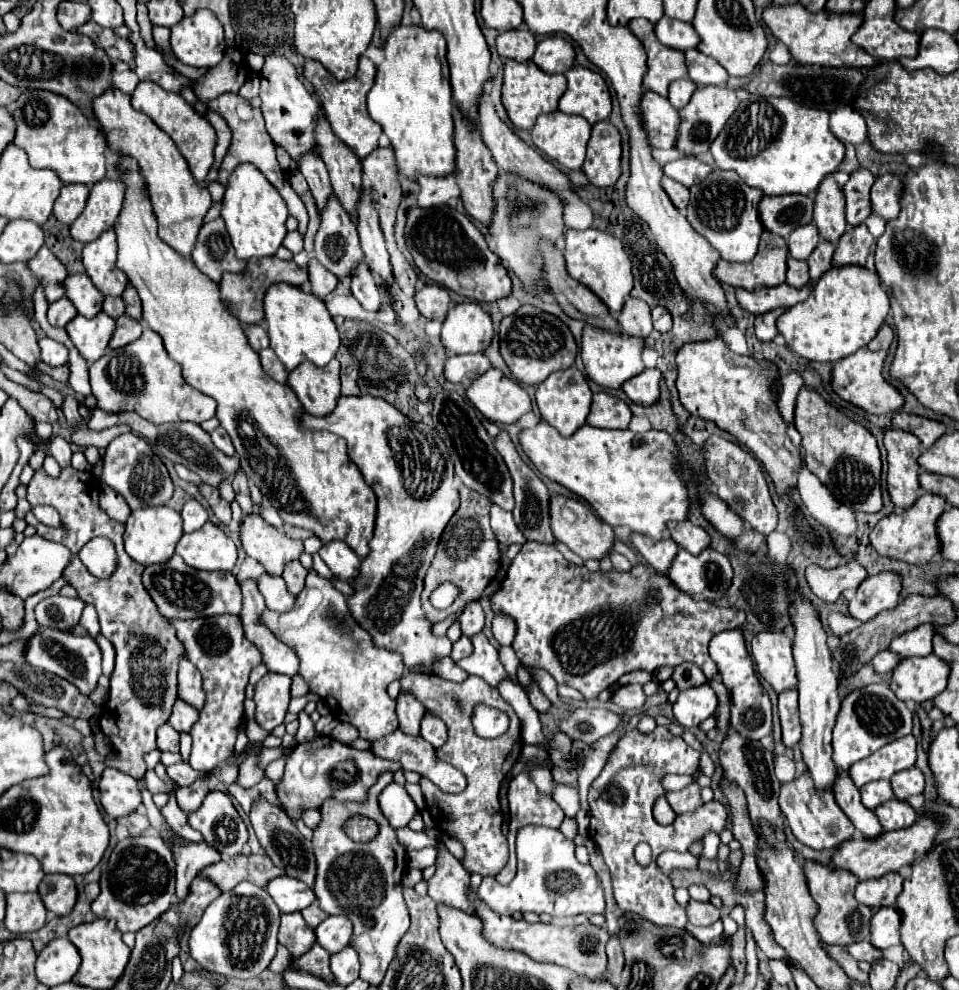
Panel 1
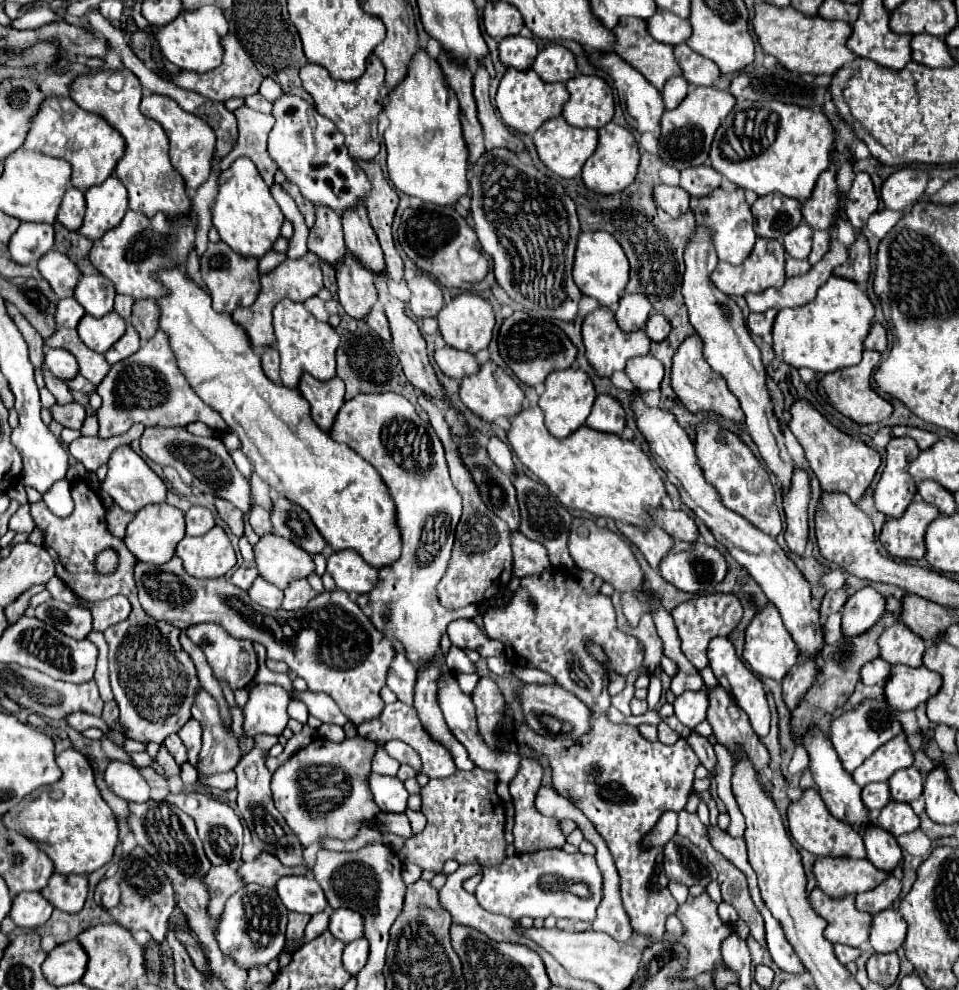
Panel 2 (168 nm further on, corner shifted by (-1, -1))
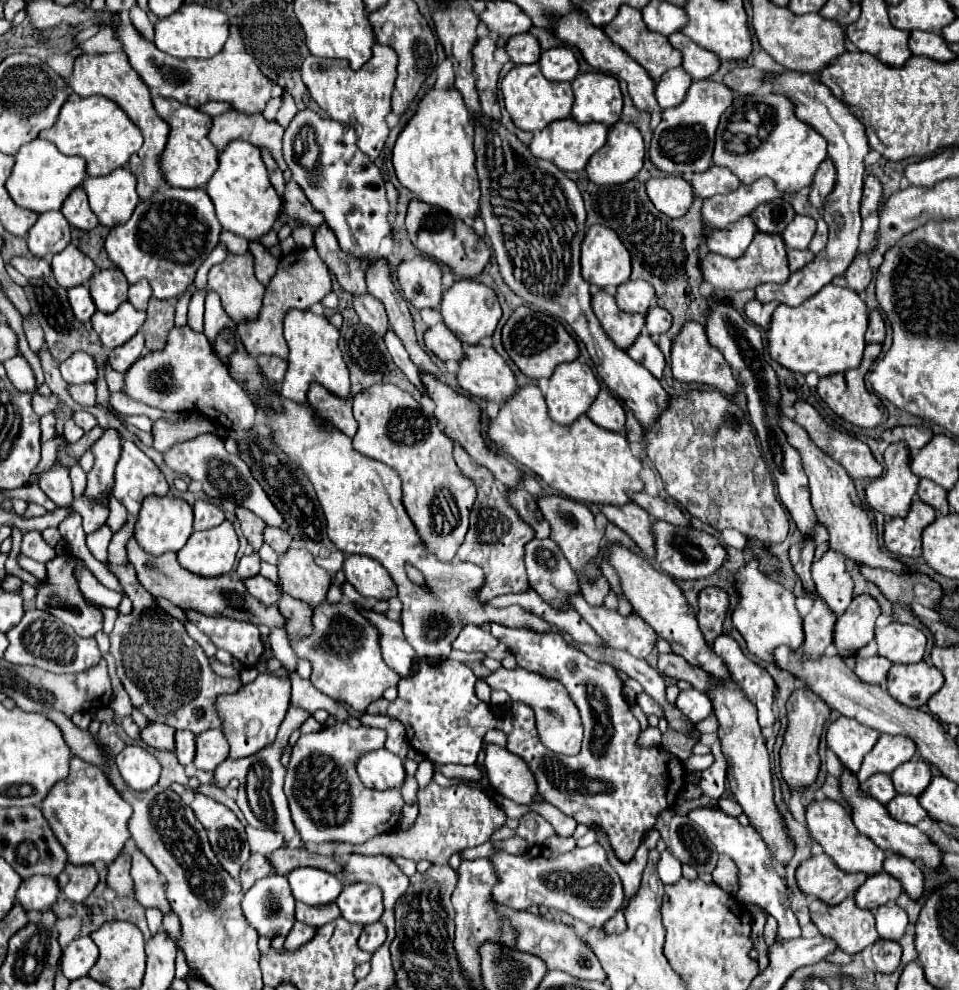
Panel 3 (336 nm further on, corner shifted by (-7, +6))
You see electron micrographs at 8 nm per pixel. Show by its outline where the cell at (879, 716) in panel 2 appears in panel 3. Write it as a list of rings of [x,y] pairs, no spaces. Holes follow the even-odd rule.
[[[839,717],[827,729],[825,739],[827,739],[827,749],[831,749],[851,773],[857,773],[863,757],[877,743],[879,733],[871,731],[867,725],[855,719]]]

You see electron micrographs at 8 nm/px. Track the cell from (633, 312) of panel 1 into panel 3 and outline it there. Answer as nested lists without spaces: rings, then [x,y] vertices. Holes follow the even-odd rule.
[[[625,281],[615,293],[617,305],[623,311],[645,315],[655,303],[655,289],[643,281]]]

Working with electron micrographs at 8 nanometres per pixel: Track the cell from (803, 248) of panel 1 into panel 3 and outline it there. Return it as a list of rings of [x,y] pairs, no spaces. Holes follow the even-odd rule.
[[[795,215],[795,219],[781,233],[783,241],[791,249],[805,249],[815,235],[815,219],[807,215]]]

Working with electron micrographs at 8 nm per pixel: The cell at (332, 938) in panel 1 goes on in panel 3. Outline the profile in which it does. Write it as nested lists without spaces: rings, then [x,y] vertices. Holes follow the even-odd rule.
[[[351,883],[345,885],[337,897],[341,915],[351,923],[369,925],[383,915],[383,895],[377,885],[371,883]]]

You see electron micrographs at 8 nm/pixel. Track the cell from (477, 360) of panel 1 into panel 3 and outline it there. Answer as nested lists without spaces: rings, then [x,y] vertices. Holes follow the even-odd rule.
[[[437,323],[425,331],[425,345],[441,361],[463,359],[463,345],[451,331],[447,331],[445,323]]]

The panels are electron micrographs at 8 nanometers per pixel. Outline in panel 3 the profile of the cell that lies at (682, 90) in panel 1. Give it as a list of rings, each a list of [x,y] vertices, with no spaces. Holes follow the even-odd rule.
[[[681,67],[665,71],[661,75],[659,83],[655,85],[655,97],[657,97],[661,111],[679,105],[681,99],[685,97],[685,91],[689,85],[691,85],[691,77]]]

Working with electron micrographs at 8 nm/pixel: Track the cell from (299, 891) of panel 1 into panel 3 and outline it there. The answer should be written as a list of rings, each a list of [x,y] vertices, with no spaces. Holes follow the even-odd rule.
[[[315,867],[295,869],[287,875],[293,897],[307,905],[327,905],[337,899],[343,883],[337,875]]]

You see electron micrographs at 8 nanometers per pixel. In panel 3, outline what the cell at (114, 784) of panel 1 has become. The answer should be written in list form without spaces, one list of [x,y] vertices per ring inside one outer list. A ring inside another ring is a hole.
[[[127,745],[115,757],[115,763],[125,783],[137,791],[151,789],[157,783],[159,773],[161,773],[161,765],[157,757],[139,745]]]

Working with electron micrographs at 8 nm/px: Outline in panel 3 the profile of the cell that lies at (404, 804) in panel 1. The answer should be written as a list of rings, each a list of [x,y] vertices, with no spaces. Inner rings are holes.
[[[387,749],[363,753],[357,759],[357,773],[365,787],[385,791],[387,787],[401,787],[405,781],[403,759]]]

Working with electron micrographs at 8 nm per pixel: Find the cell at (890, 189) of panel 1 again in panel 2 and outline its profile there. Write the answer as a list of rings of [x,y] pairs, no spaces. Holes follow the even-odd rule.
[[[901,168],[891,174],[881,186],[881,200],[889,210],[905,210],[917,202],[927,188],[927,172],[915,168]]]

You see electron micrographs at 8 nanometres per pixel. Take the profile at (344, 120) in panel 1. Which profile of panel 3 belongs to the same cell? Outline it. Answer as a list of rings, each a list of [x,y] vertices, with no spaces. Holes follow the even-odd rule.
[[[375,45],[371,59],[359,71],[353,71],[345,59],[325,59],[315,55],[309,55],[301,67],[301,77],[309,89],[311,99],[331,119],[357,131],[357,145],[371,161],[381,153],[389,135],[385,115],[391,111],[391,93],[397,77],[395,67],[397,55],[387,45]]]

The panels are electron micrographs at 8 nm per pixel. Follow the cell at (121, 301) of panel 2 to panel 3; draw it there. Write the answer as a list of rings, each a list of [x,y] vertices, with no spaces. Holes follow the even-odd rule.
[[[141,279],[139,283],[135,283],[135,285],[129,287],[129,303],[131,303],[135,309],[145,311],[151,295],[153,295],[153,291],[151,291],[151,285],[149,285],[147,279]]]

